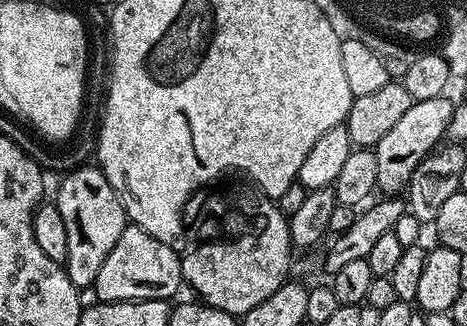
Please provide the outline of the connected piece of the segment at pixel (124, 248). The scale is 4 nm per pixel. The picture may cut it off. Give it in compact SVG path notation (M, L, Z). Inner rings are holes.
M128 223L123 229L121 238L117 238L117 246L113 246L113 250L109 250L109 254L105 258L105 266L101 266L101 270L97 274L93 285L93 292L96 292L98 299L103 302L113 300L149 300L152 302L170 301L170 296L178 290L179 284L184 283L183 279L183 262L180 253L175 253L176 249L165 242L157 242L157 238L153 238L149 234L145 234L145 230L141 230L137 225Z

